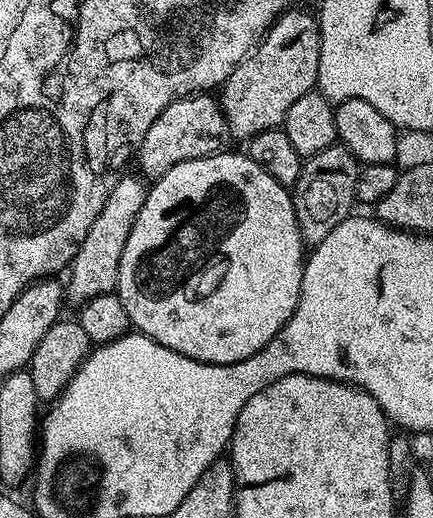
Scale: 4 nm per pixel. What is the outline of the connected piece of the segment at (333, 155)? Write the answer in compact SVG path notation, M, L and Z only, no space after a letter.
M339 143L326 147L326 151L318 151L318 155L307 158L301 164L300 174L290 192L305 246L314 247L326 239L326 235L330 235L330 231L334 231L334 227L338 227L338 223L345 221L353 212L352 205L357 204L356 176L361 168L356 156Z

